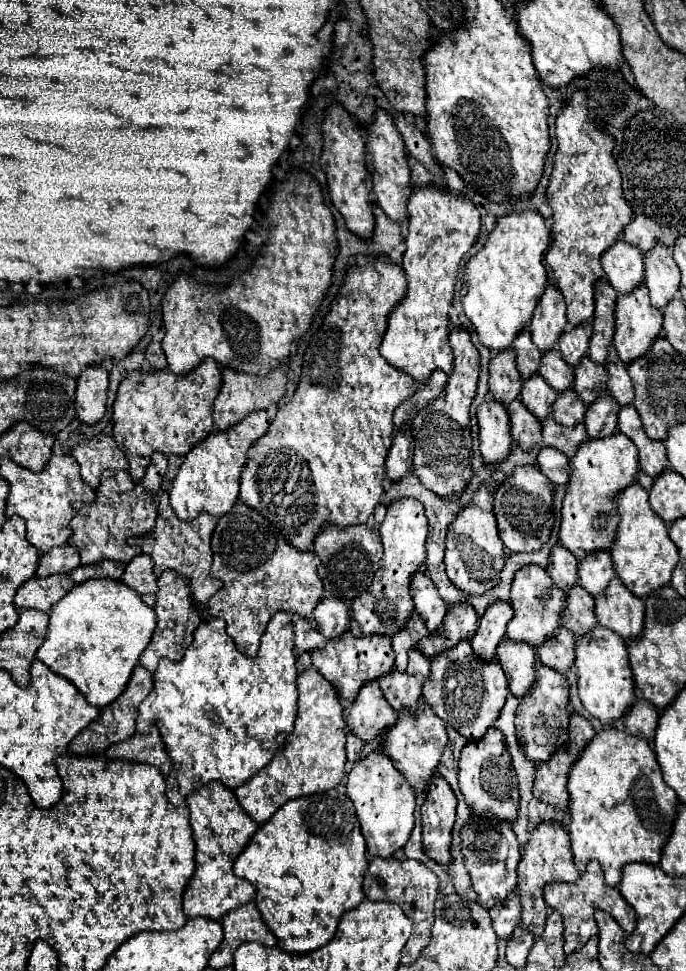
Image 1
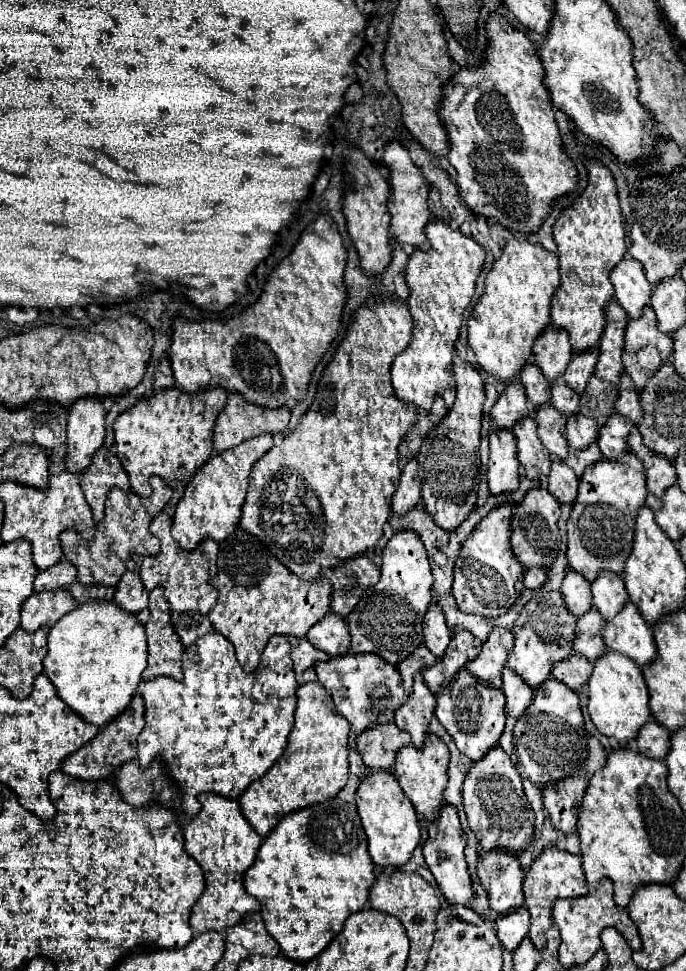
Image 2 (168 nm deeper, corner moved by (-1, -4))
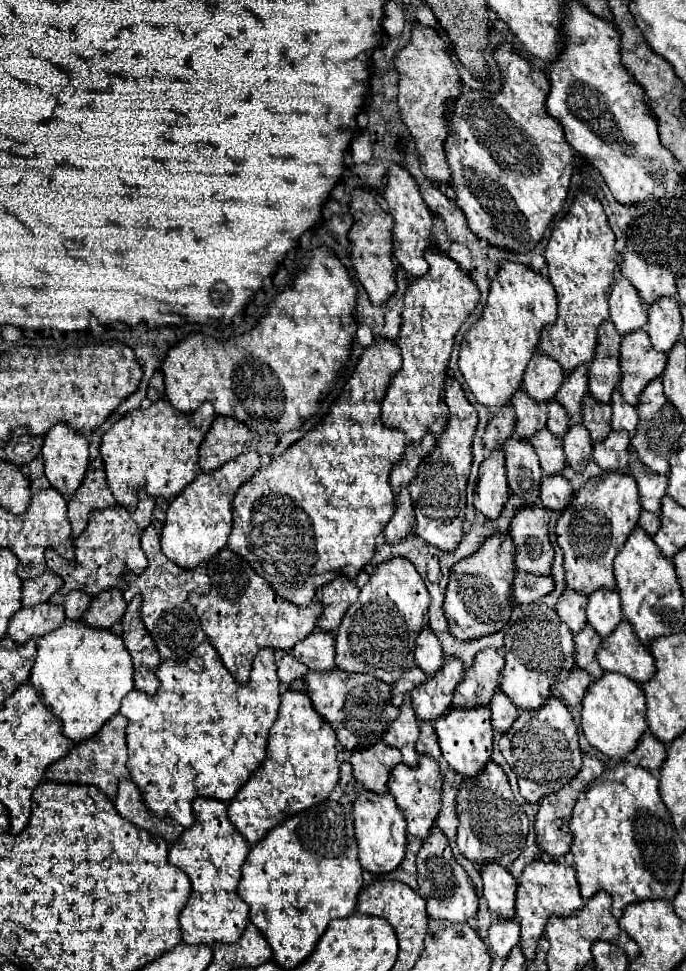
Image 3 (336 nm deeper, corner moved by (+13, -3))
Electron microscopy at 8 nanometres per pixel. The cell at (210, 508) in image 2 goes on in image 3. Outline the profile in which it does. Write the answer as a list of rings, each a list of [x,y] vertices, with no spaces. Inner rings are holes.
[[[249,451],[227,461],[221,469],[213,469],[213,473],[199,475],[191,485],[187,485],[165,511],[161,551],[183,569],[195,569],[201,561],[211,559],[219,549],[223,549],[231,533],[231,501],[235,491],[253,477],[259,465],[259,455]]]

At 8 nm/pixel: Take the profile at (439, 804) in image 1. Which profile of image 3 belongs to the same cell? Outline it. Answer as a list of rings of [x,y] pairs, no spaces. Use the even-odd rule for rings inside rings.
[[[433,827],[429,837],[423,841],[419,853],[417,853],[417,881],[419,881],[419,895],[427,901],[427,913],[429,917],[447,919],[453,923],[465,923],[467,919],[475,917],[477,913],[477,893],[473,887],[473,881],[465,873],[465,869],[455,861],[449,841],[441,829]]]

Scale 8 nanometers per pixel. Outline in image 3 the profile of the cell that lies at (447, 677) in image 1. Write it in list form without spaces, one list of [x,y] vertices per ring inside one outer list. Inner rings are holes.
[[[477,707],[477,709],[453,709],[433,721],[435,733],[439,737],[439,745],[443,751],[443,759],[461,775],[465,777],[475,777],[481,773],[481,769],[487,765],[491,759],[493,751],[493,727],[491,727],[491,711],[489,707]]]

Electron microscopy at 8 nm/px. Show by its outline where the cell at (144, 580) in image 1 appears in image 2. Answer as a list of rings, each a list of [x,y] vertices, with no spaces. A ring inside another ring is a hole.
[[[125,572],[117,590],[115,590],[115,596],[113,596],[113,602],[123,608],[125,612],[141,612],[147,608],[147,598],[149,592],[143,588],[141,584],[141,578],[137,572]]]

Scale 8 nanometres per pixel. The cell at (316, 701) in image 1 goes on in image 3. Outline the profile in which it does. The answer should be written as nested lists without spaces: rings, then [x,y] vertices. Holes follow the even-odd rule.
[[[289,689],[281,695],[279,717],[271,727],[263,765],[227,803],[229,821],[251,845],[255,845],[281,821],[325,801],[337,781],[337,739],[331,725],[319,717],[307,693]]]

